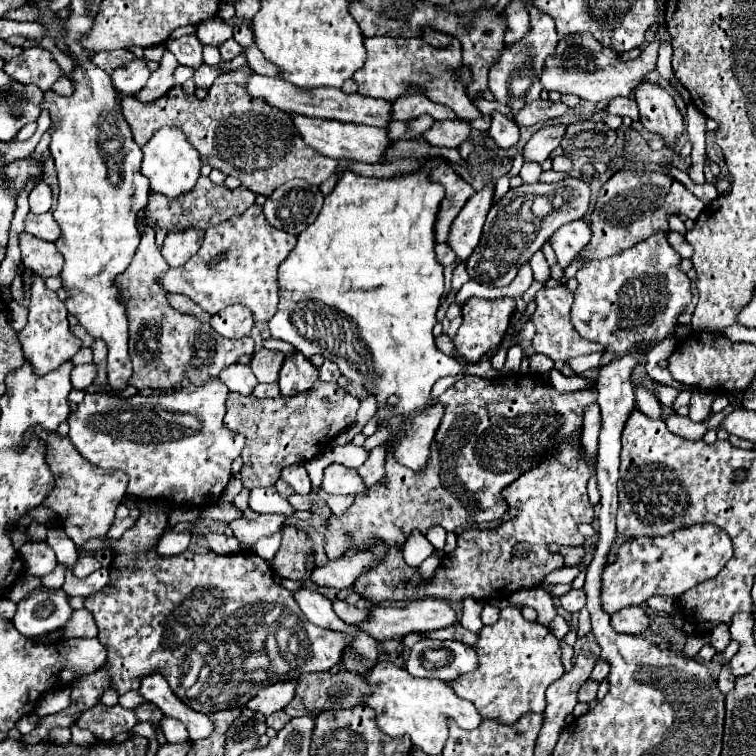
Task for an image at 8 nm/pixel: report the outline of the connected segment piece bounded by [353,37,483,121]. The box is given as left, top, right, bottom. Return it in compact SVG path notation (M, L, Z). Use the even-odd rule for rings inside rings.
M377 37L377 39L365 39L365 49L367 49L367 61L363 69L357 71L357 75L353 77L359 85L361 95L395 101L405 93L407 83L417 83L427 91L427 97L431 101L451 107L459 119L473 121L483 115L467 97L465 87L457 83L457 79L453 79L453 67L461 65L461 43L457 39L453 39L449 47L437 49L425 43L423 39Z

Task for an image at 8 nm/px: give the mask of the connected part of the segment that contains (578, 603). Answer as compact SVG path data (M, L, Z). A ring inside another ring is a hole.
M579 589L579 591L569 591L569 593L561 595L559 601L561 601L561 605L563 605L565 611L569 611L569 613L579 613L579 611L585 607L585 593L583 593L583 589Z

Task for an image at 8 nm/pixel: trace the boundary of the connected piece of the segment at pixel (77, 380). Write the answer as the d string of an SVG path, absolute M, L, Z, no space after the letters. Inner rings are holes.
M85 363L85 365L77 365L71 373L71 381L73 381L73 387L77 389L87 389L93 379L97 377L97 365L95 363Z

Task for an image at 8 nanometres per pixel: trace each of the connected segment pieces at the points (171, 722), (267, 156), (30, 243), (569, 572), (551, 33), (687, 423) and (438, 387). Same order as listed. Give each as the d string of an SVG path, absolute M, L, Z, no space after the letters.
M163 717L161 721L161 729L163 729L163 735L169 743L183 743L189 739L187 735L187 729L183 723L179 723L177 719L171 719L171 717Z
M245 65L233 73L217 77L205 99L185 93L181 85L175 85L153 105L143 105L131 95L123 97L123 115L133 129L137 145L143 147L161 127L177 127L199 151L203 163L223 171L225 175L237 177L251 191L271 195L277 187L295 177L321 185L331 173L335 173L337 159L325 157L307 147L287 113L269 107L265 99L249 97L243 87L247 69L249 67Z
M19 233L19 247L21 247L21 263L35 271L39 277L57 277L63 267L61 253L55 249L53 243L33 237L31 233Z
M561 567L561 569L557 569L557 571L553 571L553 573L547 575L547 577L543 580L542 585L569 585L569 583L571 583L571 581L573 581L577 575L579 575L579 567Z
M529 7L527 11L531 15L533 29L529 31L529 35L525 39L521 39L521 43L513 45L513 47L507 47L503 51L501 59L489 71L489 91L493 93L495 101L499 101L499 103L503 103L503 105L507 105L511 109L513 117L525 105L539 99L539 93L541 93L543 87L539 83L539 73L537 71L543 69L545 57L549 57L555 51L555 45L559 41L559 35L555 31L555 23L553 23L553 19L549 19L549 15L545 15L537 7Z
M673 411L673 413L669 413L669 415L665 417L665 423L667 423L667 429L669 429L669 431L673 431L673 433L685 437L685 439L695 441L695 439L701 439L703 433L708 430L705 423L712 415L713 413L710 412L708 417L703 421L693 422L689 417L681 417L681 415L677 415L677 413Z
M463 374L455 376L447 376L439 379L433 386L431 391L431 399L437 399L441 394L443 394L455 381L461 379Z

